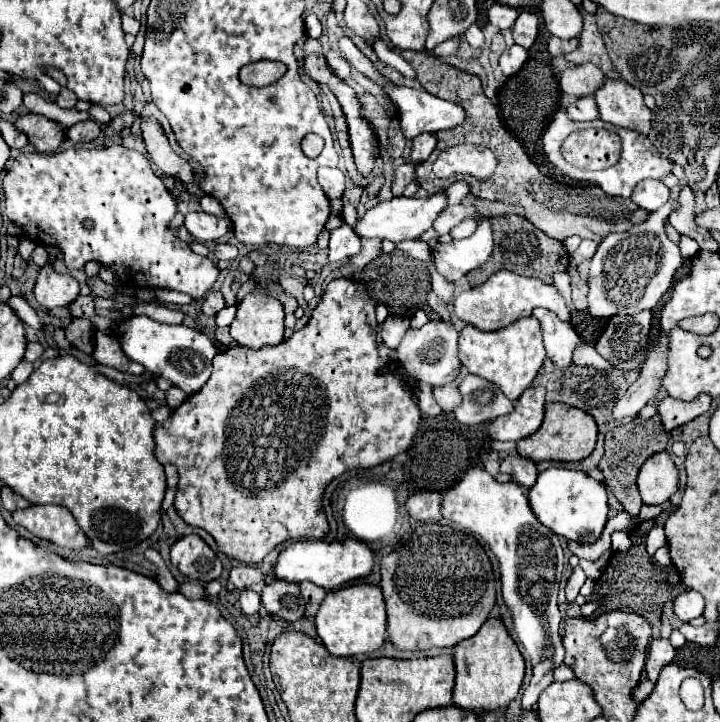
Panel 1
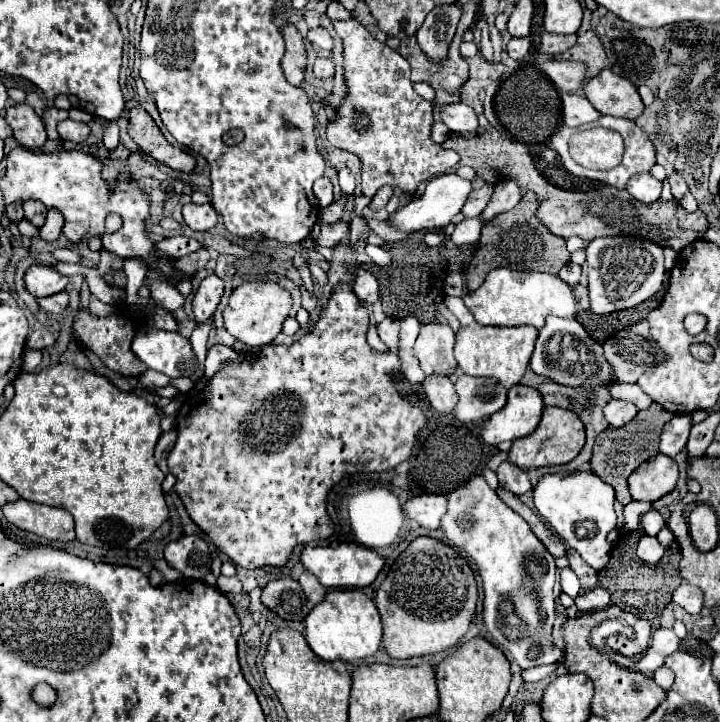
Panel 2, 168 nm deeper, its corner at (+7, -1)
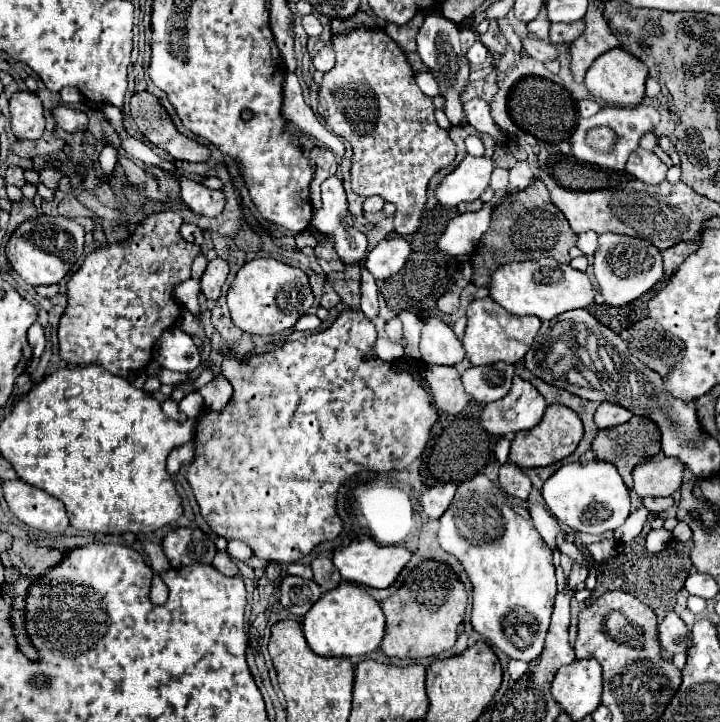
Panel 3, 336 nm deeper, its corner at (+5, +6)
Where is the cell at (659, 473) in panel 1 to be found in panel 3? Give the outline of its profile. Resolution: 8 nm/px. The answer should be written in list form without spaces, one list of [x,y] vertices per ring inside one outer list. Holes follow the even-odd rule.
[[[665,454],[651,456],[635,466],[633,470],[633,490],[645,496],[671,496],[683,484],[685,464],[679,458],[669,458]]]

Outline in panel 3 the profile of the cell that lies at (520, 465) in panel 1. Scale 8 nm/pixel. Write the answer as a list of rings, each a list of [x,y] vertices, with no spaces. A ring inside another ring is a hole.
[[[503,464],[499,470],[499,482],[505,494],[519,498],[519,500],[527,500],[529,492],[531,492],[531,480],[529,476],[515,464]]]

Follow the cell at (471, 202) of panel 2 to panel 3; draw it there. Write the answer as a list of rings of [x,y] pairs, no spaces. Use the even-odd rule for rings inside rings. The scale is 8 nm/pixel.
[[[497,168],[497,170],[491,174],[491,184],[489,184],[489,188],[493,188],[493,190],[505,190],[505,188],[507,188],[507,180],[509,180],[509,172],[503,170],[503,168]]]

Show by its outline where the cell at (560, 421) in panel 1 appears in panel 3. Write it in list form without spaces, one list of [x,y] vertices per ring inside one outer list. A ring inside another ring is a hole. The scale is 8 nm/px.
[[[551,404],[551,406],[547,406],[543,420],[535,428],[515,434],[515,438],[511,442],[509,462],[517,464],[523,470],[555,464],[555,462],[567,458],[571,452],[575,452],[577,444],[581,442],[581,436],[583,436],[581,418],[577,414],[573,414],[573,410],[569,410],[567,406]]]

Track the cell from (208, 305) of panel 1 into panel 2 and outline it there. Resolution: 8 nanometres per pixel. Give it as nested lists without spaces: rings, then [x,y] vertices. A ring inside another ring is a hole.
[[[209,275],[201,281],[193,297],[193,313],[197,323],[203,323],[207,317],[215,313],[221,295],[223,295],[223,281],[217,275]]]

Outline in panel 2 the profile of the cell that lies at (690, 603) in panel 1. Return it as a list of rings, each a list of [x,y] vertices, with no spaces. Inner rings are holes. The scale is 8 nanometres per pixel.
[[[681,583],[681,585],[683,587],[677,587],[673,591],[673,603],[681,605],[687,613],[699,613],[703,609],[703,591],[689,583]]]

